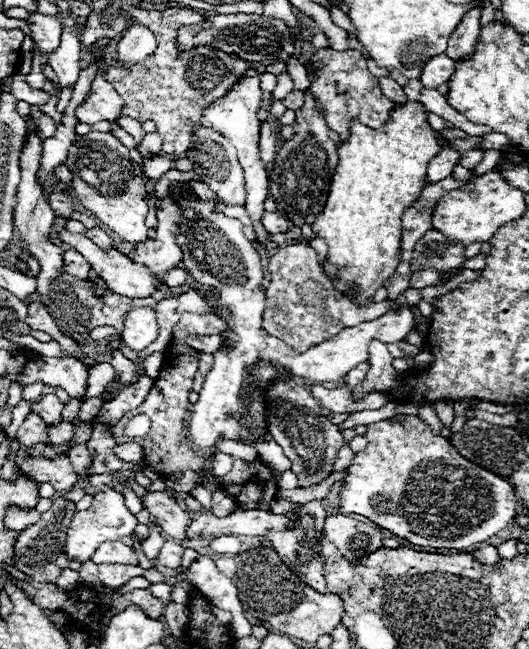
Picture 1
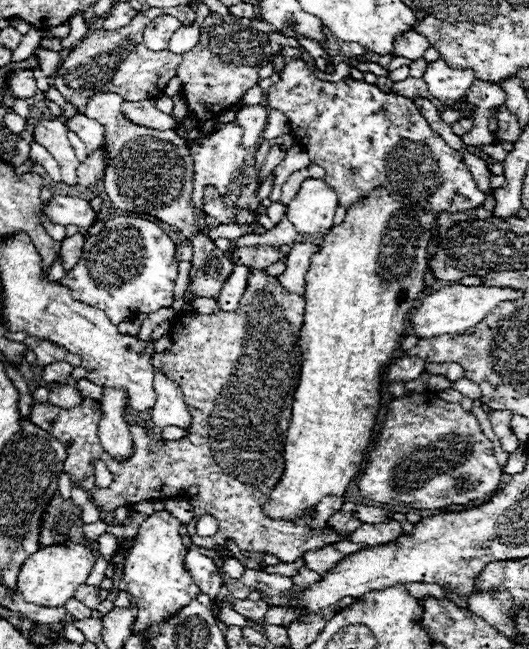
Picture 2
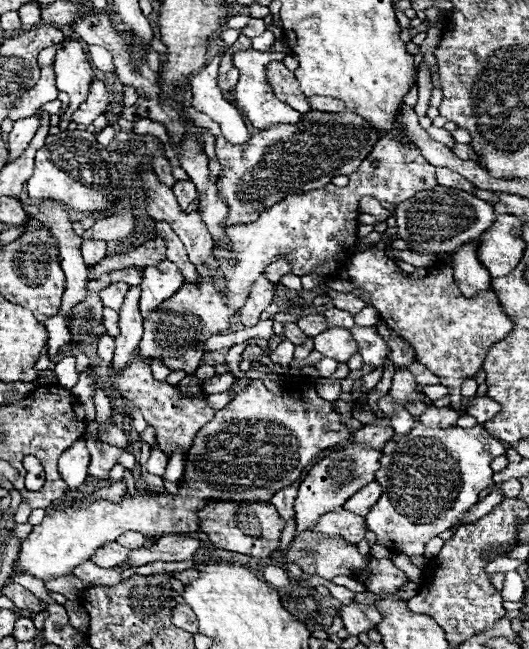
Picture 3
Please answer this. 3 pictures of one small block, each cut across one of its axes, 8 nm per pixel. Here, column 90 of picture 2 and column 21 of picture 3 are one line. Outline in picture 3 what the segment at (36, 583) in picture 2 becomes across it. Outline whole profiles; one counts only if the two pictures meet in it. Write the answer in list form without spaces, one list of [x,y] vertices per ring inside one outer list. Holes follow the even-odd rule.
[[[308,376],[290,378],[284,384],[280,394],[266,390],[262,380],[252,380],[230,404],[222,410],[216,410],[214,418],[198,430],[190,450],[184,456],[184,474],[178,480],[178,492],[170,494],[164,492],[150,492],[148,488],[136,488],[134,496],[124,494],[118,504],[110,500],[94,500],[86,508],[66,508],[46,514],[44,520],[32,528],[32,532],[24,538],[20,556],[16,566],[32,576],[38,578],[58,578],[72,572],[74,566],[88,560],[98,546],[106,542],[114,542],[120,534],[134,530],[142,532],[144,536],[162,538],[166,534],[188,534],[200,530],[200,520],[196,516],[210,500],[232,500],[232,502],[270,502],[270,498],[294,482],[300,480],[304,468],[312,464],[324,450],[332,450],[344,446],[350,440],[350,430],[340,422],[340,414],[336,412],[332,402],[326,402],[316,392],[316,380]]]

